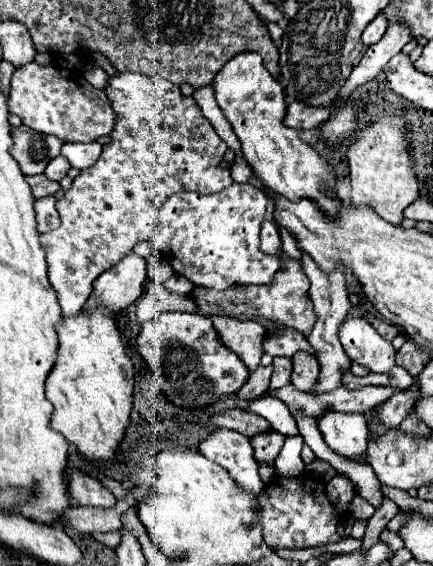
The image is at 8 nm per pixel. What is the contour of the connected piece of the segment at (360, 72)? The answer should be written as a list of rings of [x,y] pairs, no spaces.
[[[398,19],[392,21],[390,27],[388,27],[388,31],[384,33],[384,37],[382,37],[376,45],[370,45],[370,47],[364,51],[360,63],[352,69],[352,75],[348,77],[346,85],[342,87],[340,97],[346,99],[356,87],[360,87],[360,85],[372,81],[372,79],[384,69],[384,65],[386,65],[396,53],[402,51],[402,47],[404,47],[408,41],[412,41],[410,27],[408,27],[404,21],[398,21]]]

